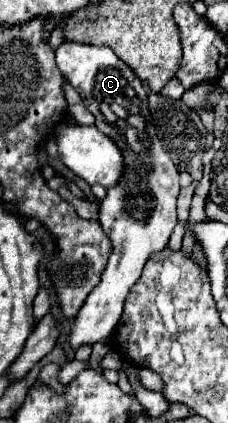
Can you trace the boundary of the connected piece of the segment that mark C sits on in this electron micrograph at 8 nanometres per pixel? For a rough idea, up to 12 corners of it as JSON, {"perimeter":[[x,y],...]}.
{"perimeter":[[109,47],[55,51],[123,181],[99,221],[113,243],[71,349],[109,337],[175,227],[179,171],[141,79]]}

